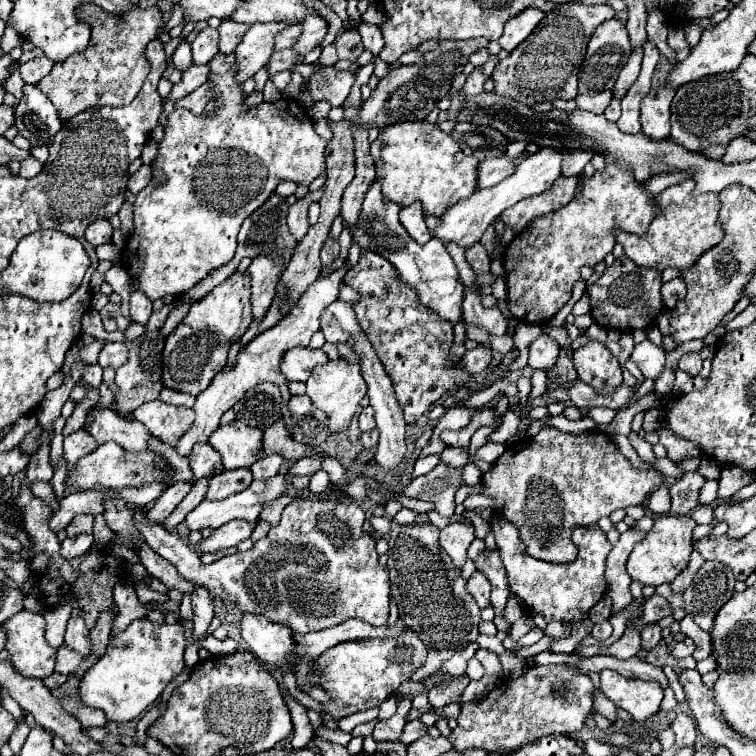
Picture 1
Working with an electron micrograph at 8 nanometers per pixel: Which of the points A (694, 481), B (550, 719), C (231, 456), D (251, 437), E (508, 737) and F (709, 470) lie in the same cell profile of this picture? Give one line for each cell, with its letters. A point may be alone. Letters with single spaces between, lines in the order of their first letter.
A
B E
C D
F

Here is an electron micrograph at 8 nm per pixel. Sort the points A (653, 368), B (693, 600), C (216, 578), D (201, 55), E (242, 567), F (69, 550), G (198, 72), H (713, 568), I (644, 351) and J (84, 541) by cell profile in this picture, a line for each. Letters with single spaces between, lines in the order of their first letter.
A I
B H
C E
D
F J
G

